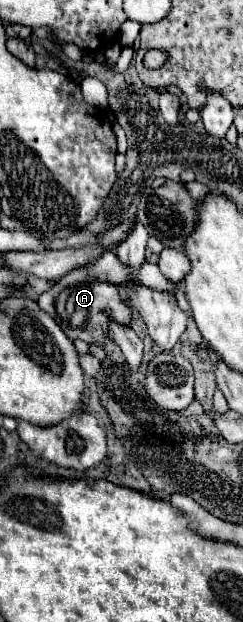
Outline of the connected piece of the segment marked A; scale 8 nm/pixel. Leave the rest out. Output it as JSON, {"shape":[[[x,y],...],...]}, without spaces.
{"shape":[[[74,269],[68,275],[64,275],[60,281],[56,281],[50,291],[38,297],[38,305],[56,319],[56,323],[70,339],[82,339],[86,343],[100,347],[104,347],[104,343],[112,337],[110,321],[116,321],[122,327],[130,327],[132,321],[132,309],[128,301],[122,297],[118,283],[92,277],[88,275],[88,271],[80,269]]]}

